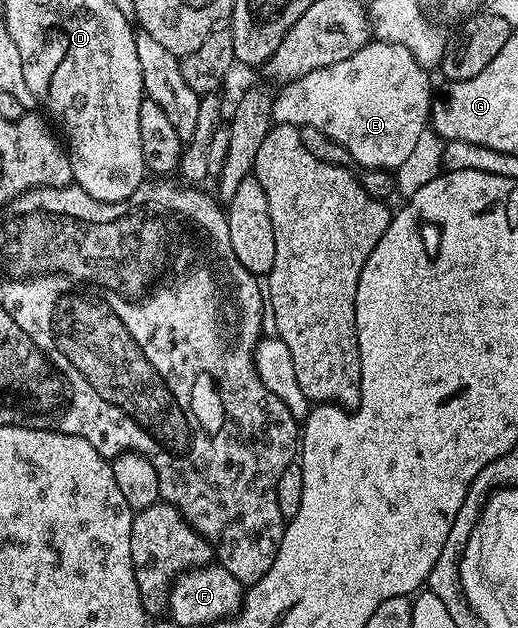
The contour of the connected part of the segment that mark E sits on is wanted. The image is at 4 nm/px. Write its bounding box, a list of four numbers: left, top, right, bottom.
[271,40,433,172]

